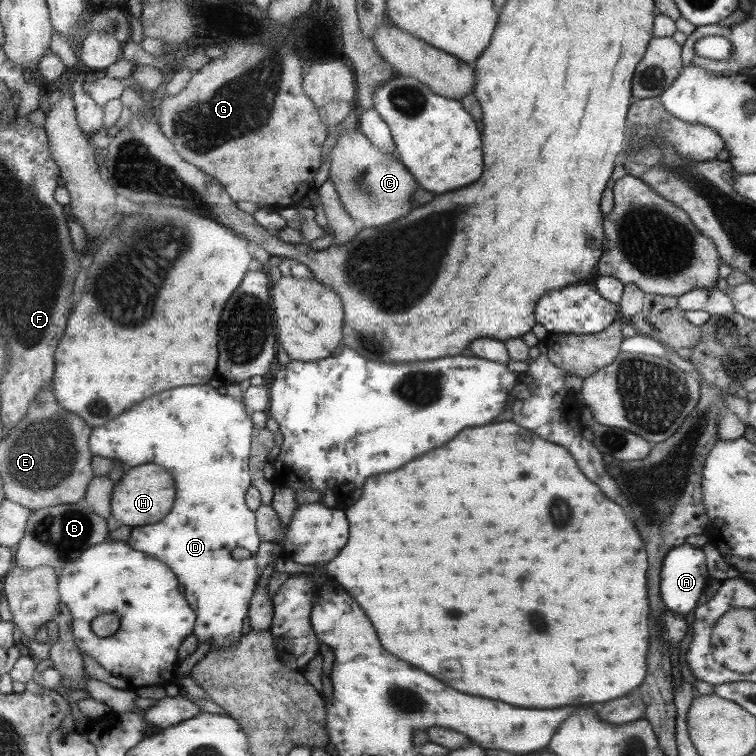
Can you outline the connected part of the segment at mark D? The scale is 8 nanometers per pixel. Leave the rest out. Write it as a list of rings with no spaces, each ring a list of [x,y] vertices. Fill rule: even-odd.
[[[212,384],[208,386],[178,386],[176,390],[166,390],[162,394],[162,408],[160,408],[160,396],[156,394],[154,398],[146,398],[144,402],[140,402],[140,406],[132,406],[132,410],[128,410],[128,414],[122,414],[120,418],[114,418],[112,422],[108,421],[100,427],[94,428],[91,434],[91,451],[94,456],[102,456],[104,458],[120,460],[124,463],[124,467],[140,466],[142,464],[158,464],[164,466],[166,470],[172,470],[172,478],[176,478],[176,486],[180,486],[180,498],[176,498],[176,510],[172,510],[172,514],[168,514],[168,518],[164,518],[158,524],[150,524],[150,526],[138,526],[134,528],[134,538],[128,540],[130,546],[136,546],[136,550],[152,554],[154,558],[160,558],[162,562],[168,562],[168,566],[178,575],[180,574],[180,586],[182,586],[183,594],[186,594],[188,602],[192,602],[192,606],[196,606],[196,628],[194,628],[194,635],[198,640],[198,644],[204,641],[210,643],[210,650],[218,649],[218,647],[226,647],[226,645],[236,644],[242,637],[242,630],[244,630],[244,620],[246,614],[250,613],[250,598],[252,592],[256,588],[256,580],[258,580],[258,560],[256,553],[258,553],[258,546],[263,539],[260,538],[258,531],[258,523],[256,522],[255,511],[253,511],[246,501],[247,491],[250,489],[250,472],[248,472],[248,458],[250,458],[250,446],[252,446],[252,420],[246,414],[244,408],[245,401],[243,399],[236,399],[232,396],[222,396],[222,392],[218,392],[218,388],[212,388]],[[234,548],[246,548],[250,551],[250,557],[247,559],[236,560],[232,557],[232,550]]]

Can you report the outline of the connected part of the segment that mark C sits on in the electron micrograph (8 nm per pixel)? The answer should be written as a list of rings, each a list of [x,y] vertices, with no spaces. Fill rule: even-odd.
[[[358,125],[347,129],[338,136],[336,145],[331,150],[329,178],[336,186],[336,192],[348,215],[359,220],[364,228],[384,226],[402,216],[406,216],[414,204],[412,194],[416,190],[416,180],[402,164],[399,157],[380,150],[361,131]]]

